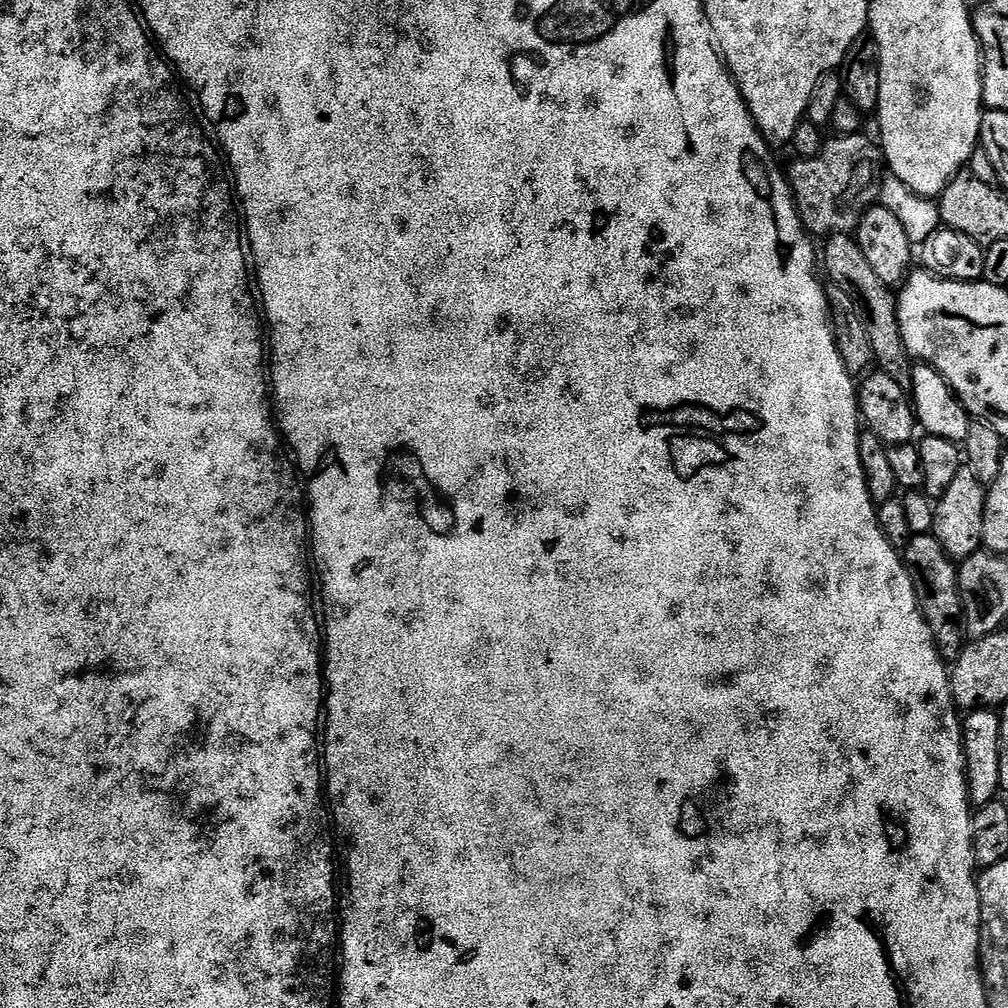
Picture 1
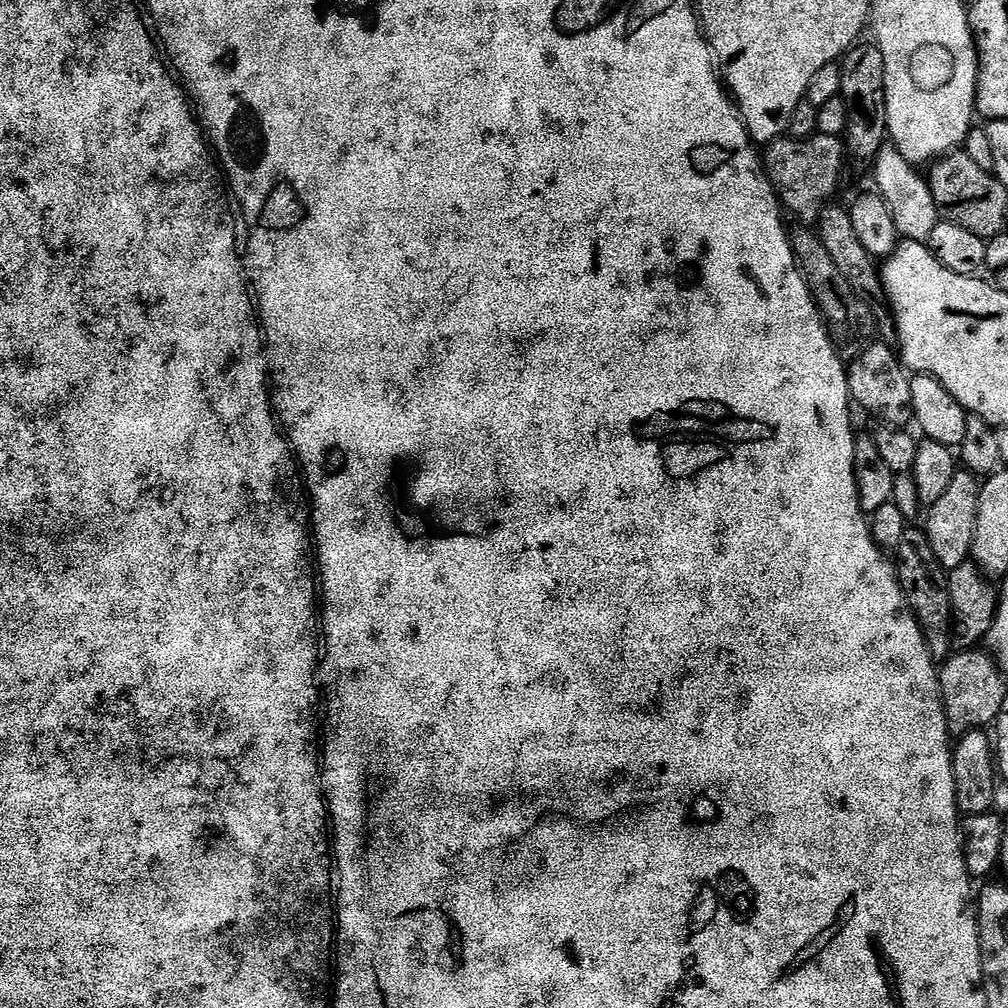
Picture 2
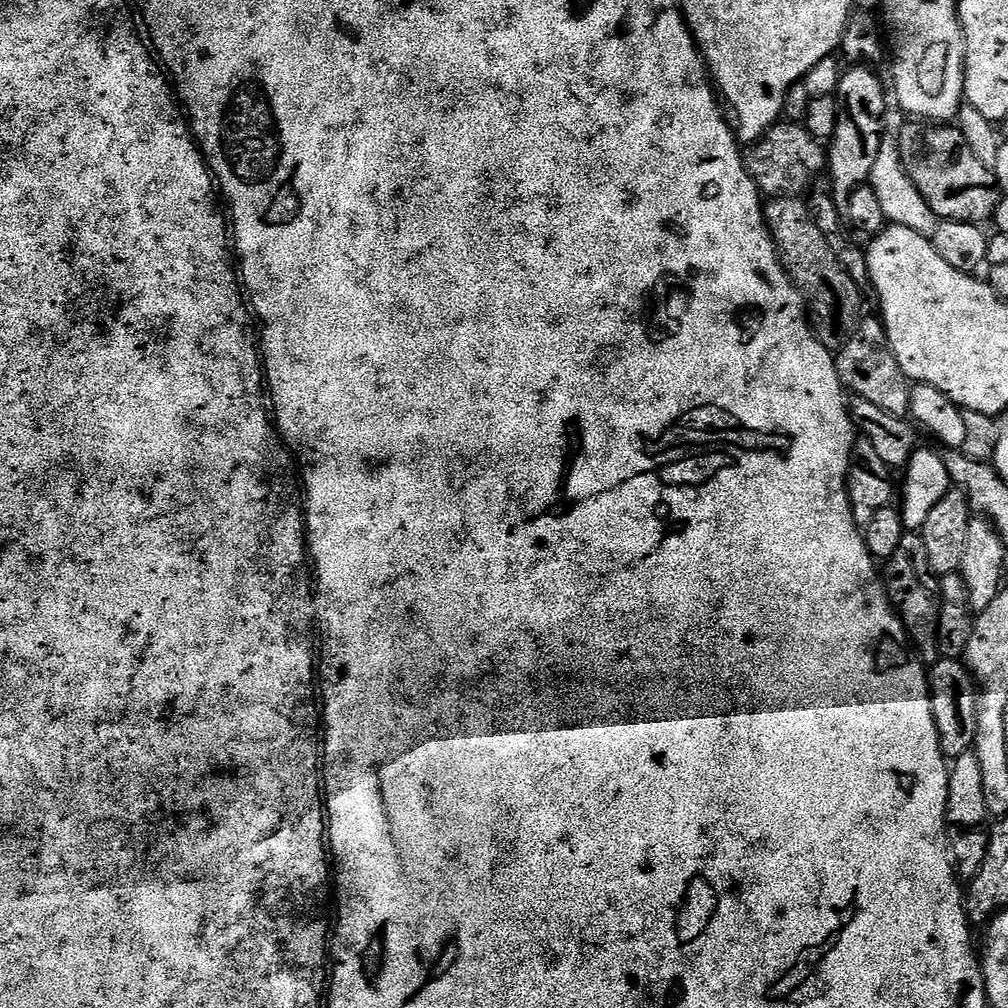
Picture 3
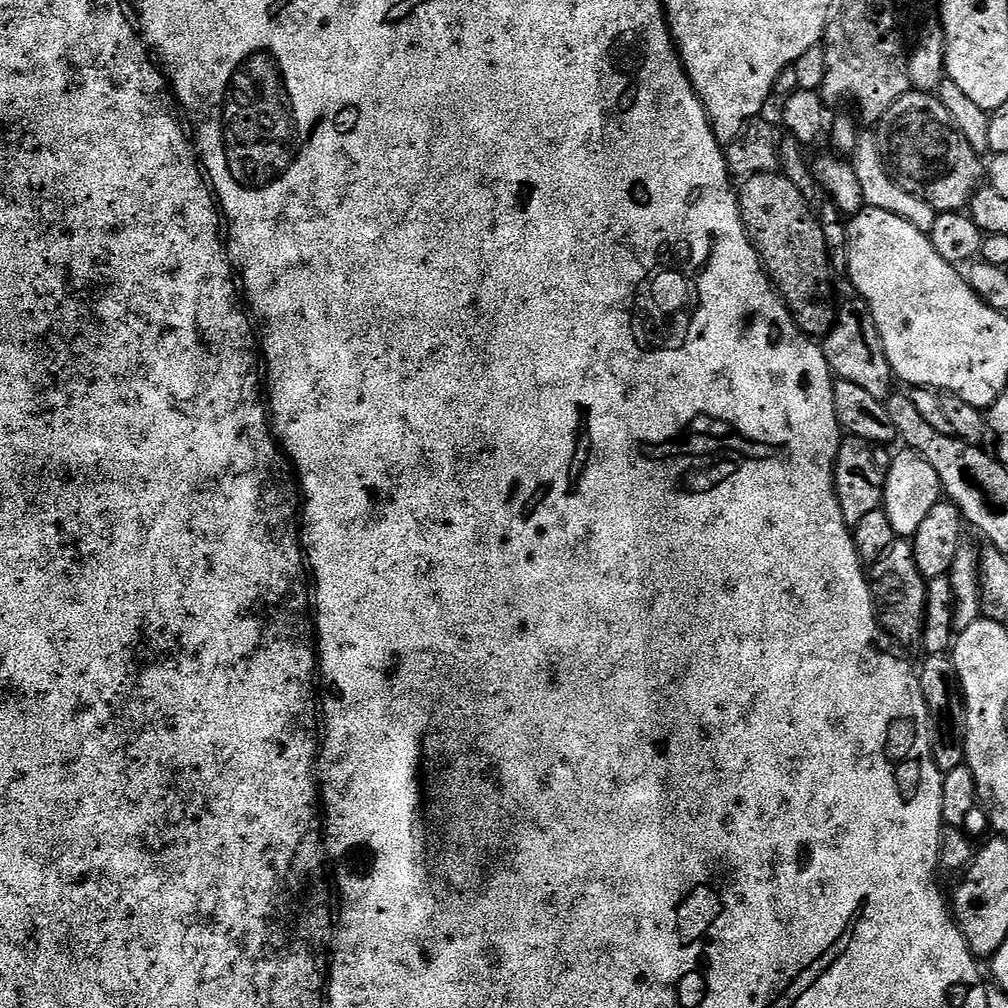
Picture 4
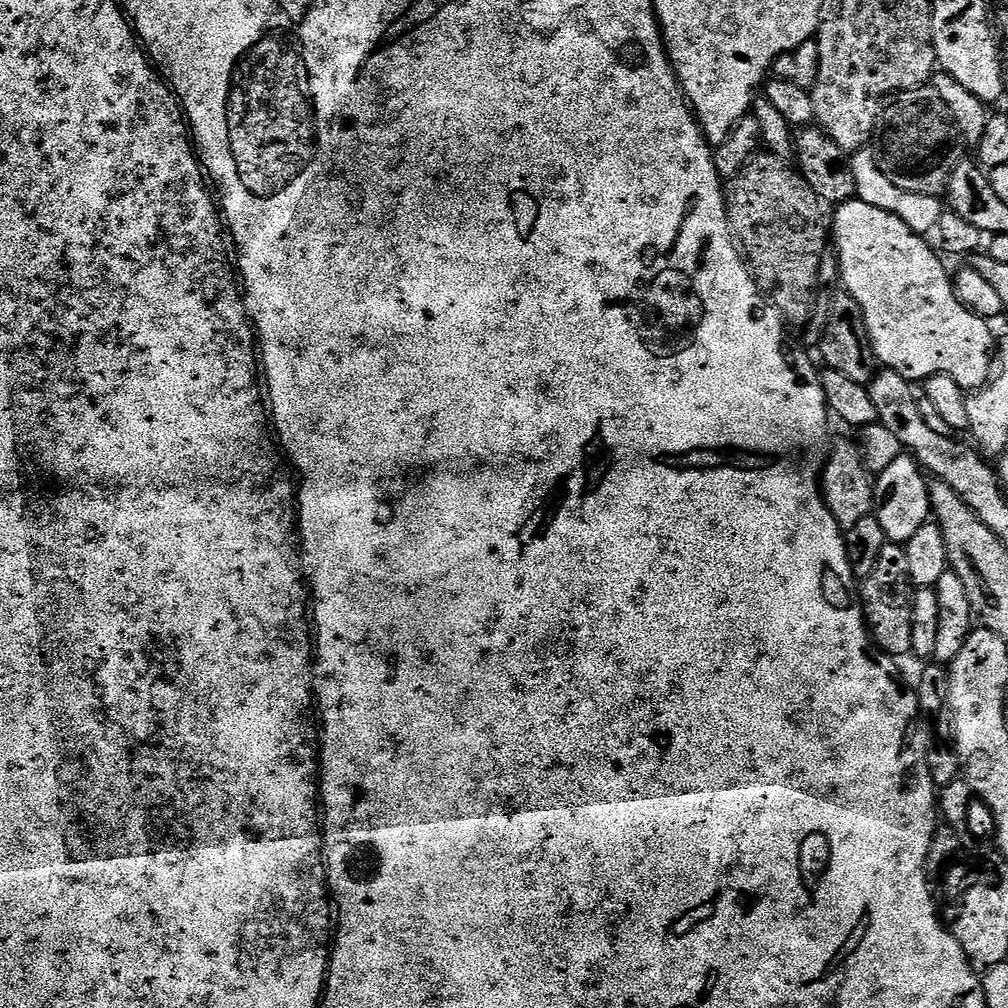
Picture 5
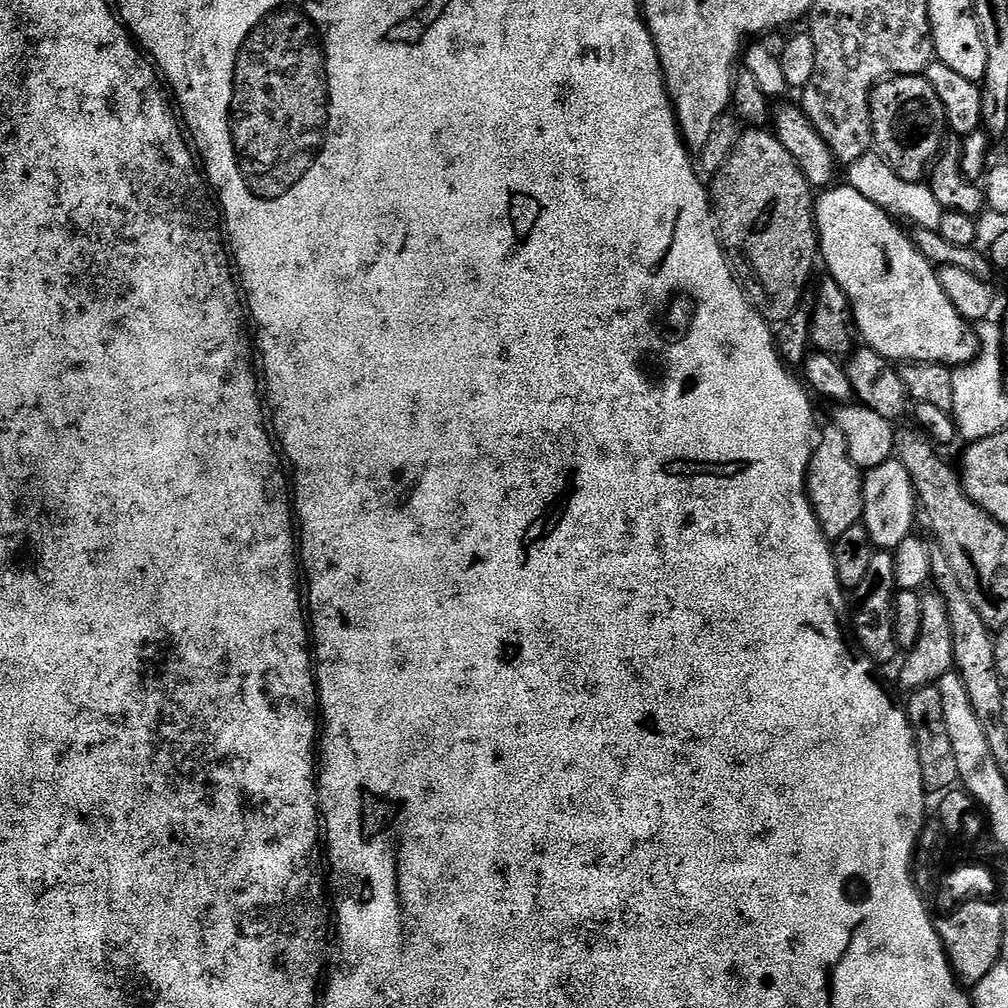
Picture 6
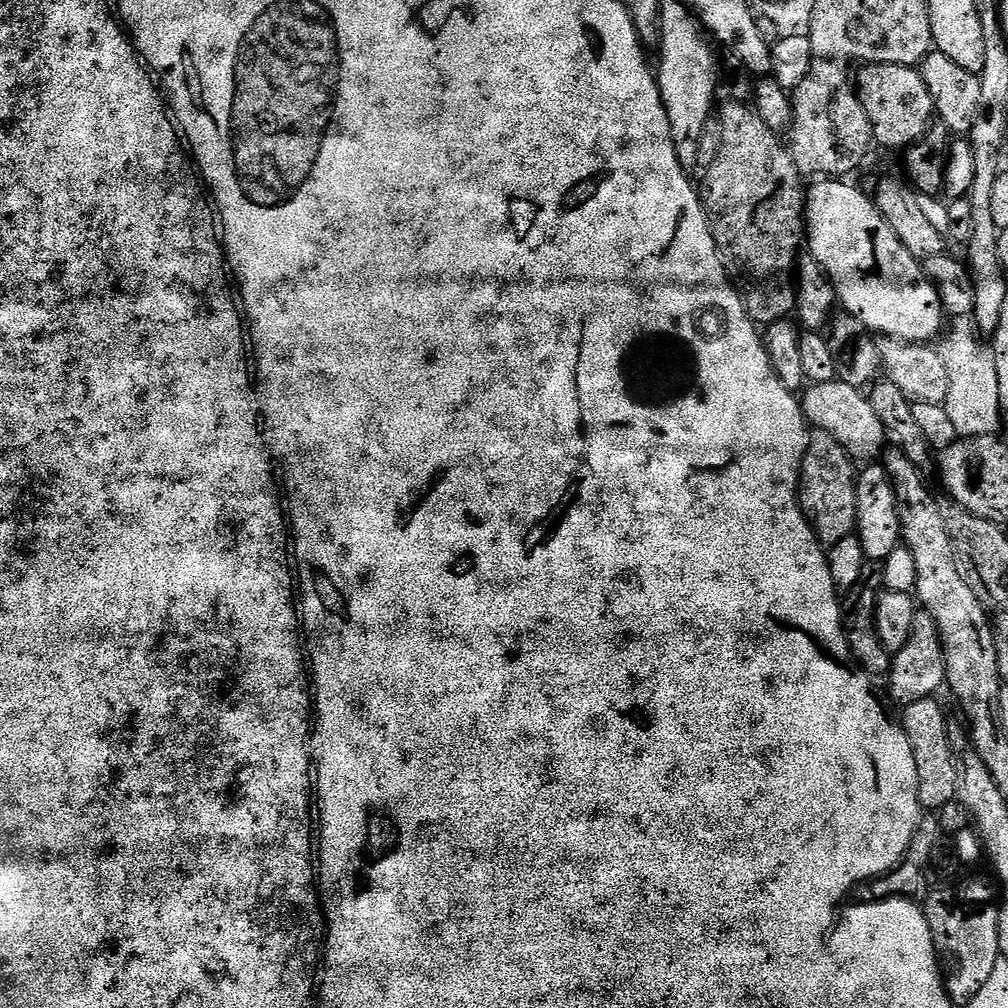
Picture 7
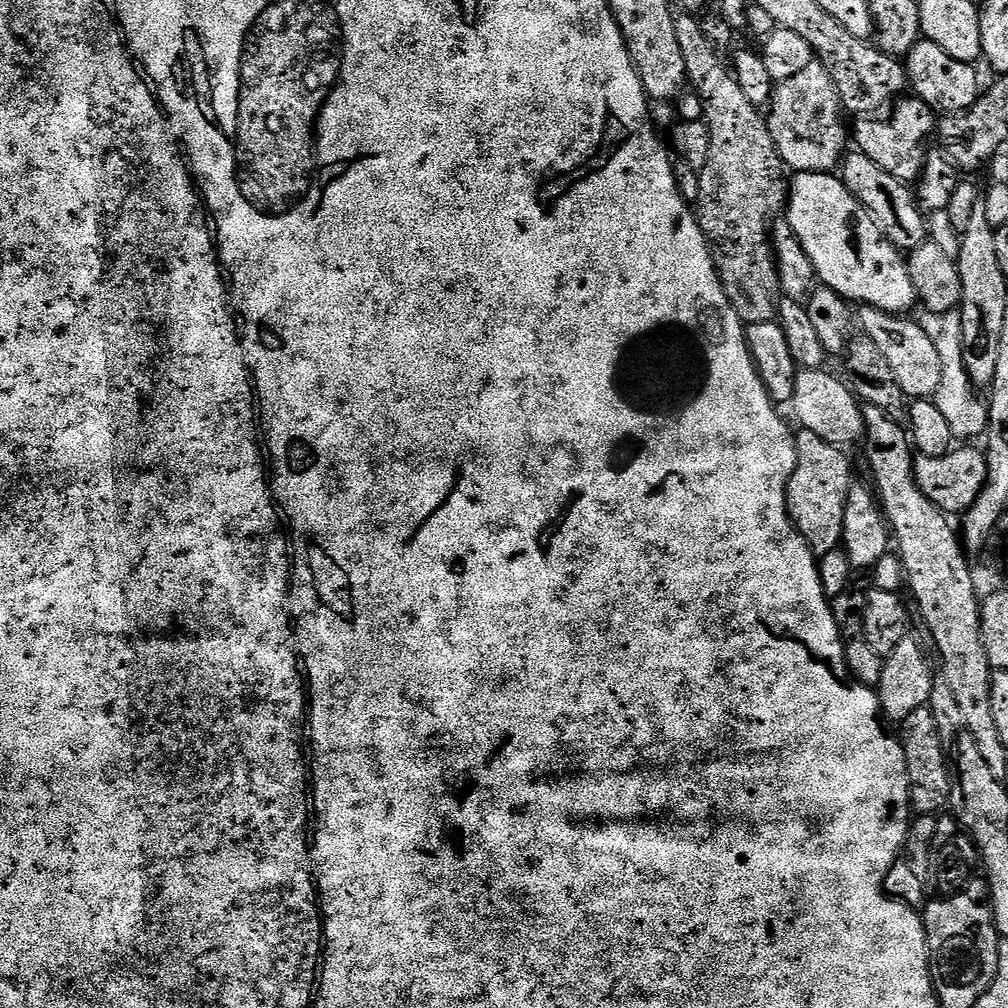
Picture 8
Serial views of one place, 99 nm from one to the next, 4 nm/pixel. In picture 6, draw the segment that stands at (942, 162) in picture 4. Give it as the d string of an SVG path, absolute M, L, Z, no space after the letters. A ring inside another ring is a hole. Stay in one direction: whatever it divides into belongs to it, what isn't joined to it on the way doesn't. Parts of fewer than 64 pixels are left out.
M927 75L893 76L879 81L872 89L870 110L873 114L872 139L875 151L896 171L898 178L906 178L906 182L923 181L945 147L944 135L949 135L950 132L946 110L942 110L942 102L938 94L934 94L934 86L930 86Z

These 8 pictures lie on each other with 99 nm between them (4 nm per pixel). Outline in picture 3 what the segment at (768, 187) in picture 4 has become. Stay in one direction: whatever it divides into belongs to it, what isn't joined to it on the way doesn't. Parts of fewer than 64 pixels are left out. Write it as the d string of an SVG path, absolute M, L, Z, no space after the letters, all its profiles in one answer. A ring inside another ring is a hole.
M787 194L769 199L764 205L764 222L772 233L781 266L804 299L806 315L813 332L822 342L822 346L829 350L839 350L844 341L852 337L852 331L862 319L862 290L854 282L854 278L844 272L826 234L822 234L822 230L814 226L812 212L803 199Z

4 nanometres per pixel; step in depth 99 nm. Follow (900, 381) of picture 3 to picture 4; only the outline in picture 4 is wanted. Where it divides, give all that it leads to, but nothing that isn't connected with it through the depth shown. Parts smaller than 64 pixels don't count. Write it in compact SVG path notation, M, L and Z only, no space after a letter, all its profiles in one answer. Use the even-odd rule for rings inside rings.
M853 298L849 304L839 305L836 324L828 331L827 336L823 337L822 347L826 362L831 366L836 380L854 382L854 386L866 390L866 394L874 394L874 398L882 401L887 401L888 397L893 395L892 367L886 358L886 350L882 350L878 326L865 300Z

